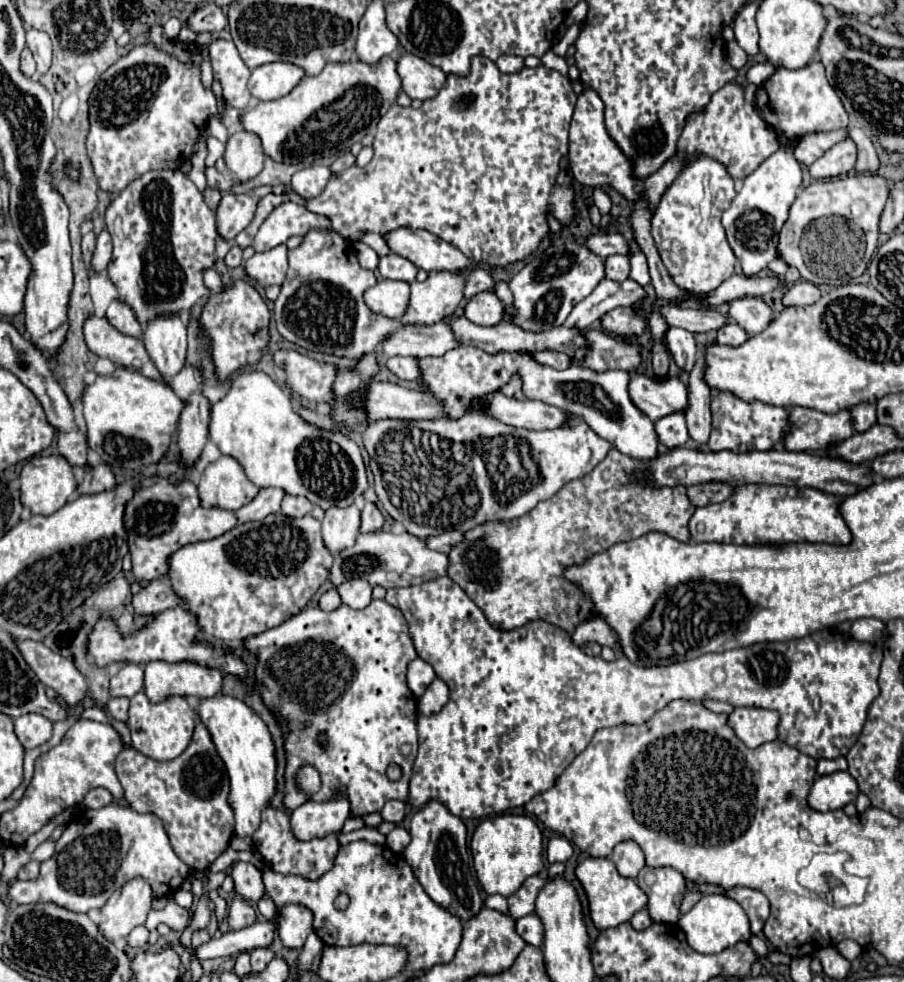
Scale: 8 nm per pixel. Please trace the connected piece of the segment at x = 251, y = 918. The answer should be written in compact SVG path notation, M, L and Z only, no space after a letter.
M235 898L229 906L229 912L227 912L227 924L231 930L241 930L245 926L251 926L257 922L257 916L255 916L255 908L245 902L243 898Z

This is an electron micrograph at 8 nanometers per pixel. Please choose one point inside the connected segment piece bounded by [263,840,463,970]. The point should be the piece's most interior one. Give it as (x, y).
(387, 905)

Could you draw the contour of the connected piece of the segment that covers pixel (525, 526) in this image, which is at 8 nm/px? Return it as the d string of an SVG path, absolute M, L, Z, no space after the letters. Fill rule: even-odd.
M613 448L607 458L599 462L587 476L565 484L551 500L539 502L517 522L487 522L465 532L465 540L449 552L447 576L465 590L465 594L483 610L489 624L497 630L513 630L525 626L531 620L545 620L553 626L573 632L577 624L595 618L597 614L593 612L593 602L585 598L575 584L563 578L565 566L573 562L581 564L591 554L601 552L617 542L627 542L657 530L679 542L689 542L687 522L693 516L695 506L687 498L687 488L677 486L653 490L643 486L639 480L629 482L629 468L643 468L643 464Z

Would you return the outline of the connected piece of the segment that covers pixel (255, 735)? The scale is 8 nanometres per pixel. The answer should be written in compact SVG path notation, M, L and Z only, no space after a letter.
M217 694L213 698L199 698L195 712L199 720L207 726L211 740L225 762L229 780L231 780L231 796L229 802L235 810L235 834L245 838L253 836L261 822L261 810L269 804L275 792L275 744L265 722L239 698Z

